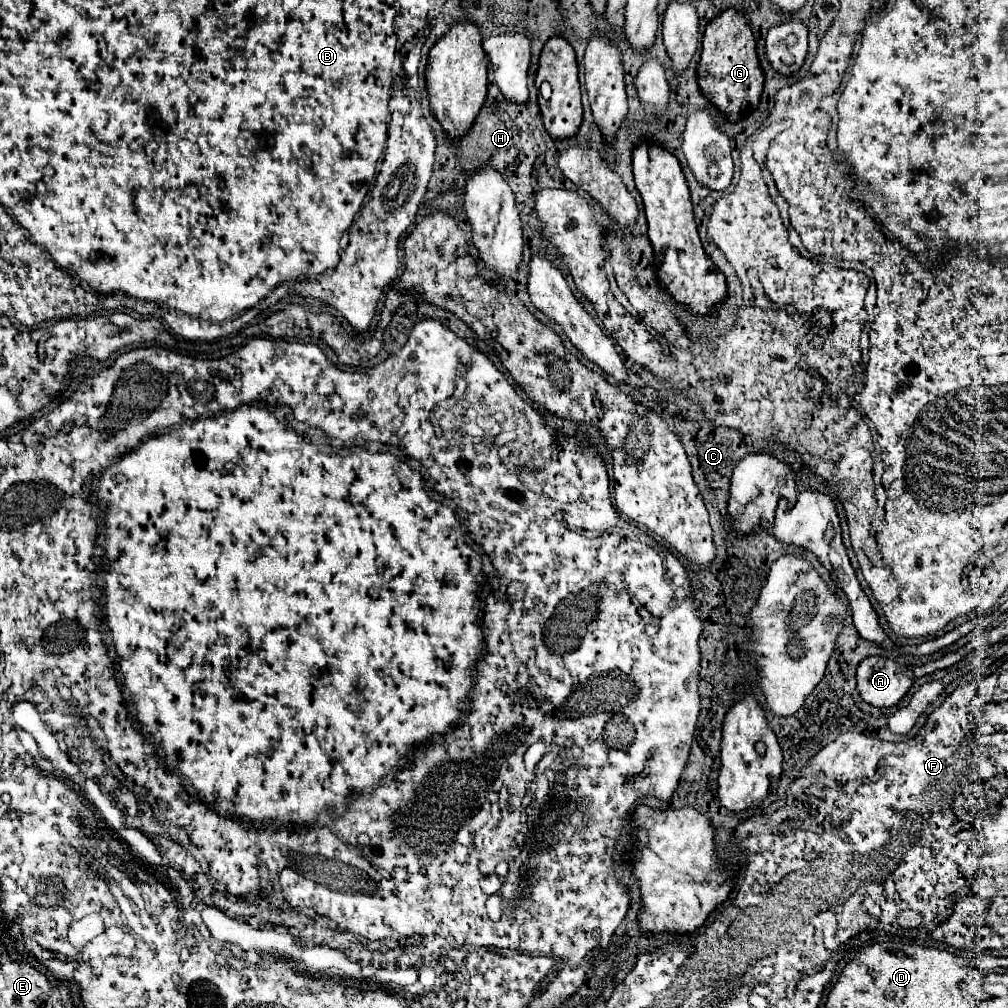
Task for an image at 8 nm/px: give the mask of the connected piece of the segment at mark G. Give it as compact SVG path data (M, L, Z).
M723 9L705 29L701 61L697 65L697 79L703 95L719 107L729 119L753 111L763 93L763 69L757 57L757 43L751 29L751 21L739 9Z

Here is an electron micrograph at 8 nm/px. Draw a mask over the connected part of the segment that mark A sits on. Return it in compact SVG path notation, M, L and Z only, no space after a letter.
M865 657L857 667L857 691L863 701L875 707L897 705L913 681L915 675L911 671L905 671L903 665L887 657Z

